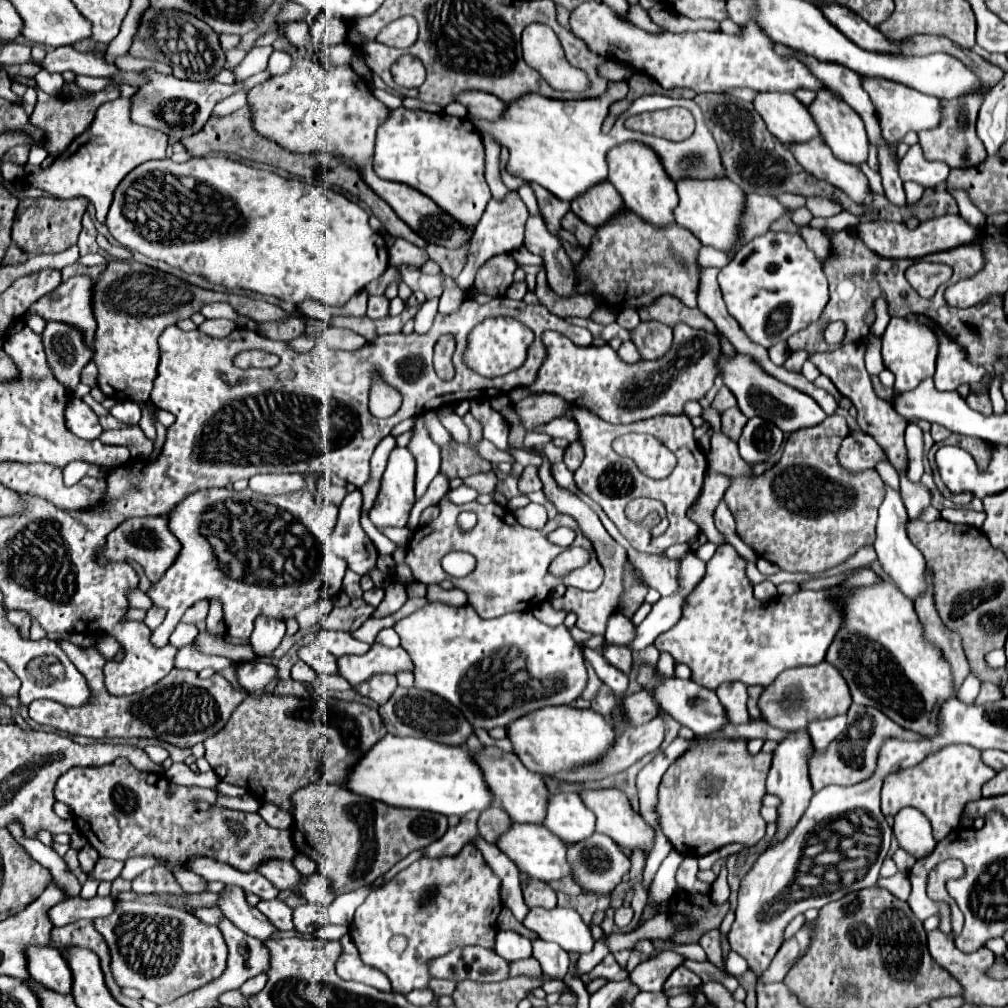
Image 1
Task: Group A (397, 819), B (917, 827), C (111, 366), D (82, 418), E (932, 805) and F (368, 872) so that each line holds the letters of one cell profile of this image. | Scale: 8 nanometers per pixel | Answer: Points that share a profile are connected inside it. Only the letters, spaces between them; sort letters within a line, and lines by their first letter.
A F
B
C
D
E

